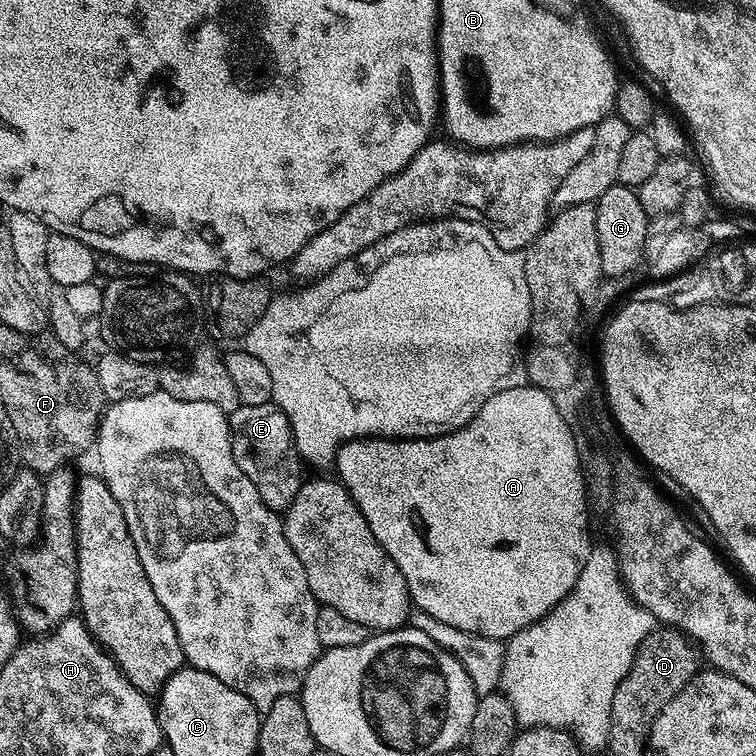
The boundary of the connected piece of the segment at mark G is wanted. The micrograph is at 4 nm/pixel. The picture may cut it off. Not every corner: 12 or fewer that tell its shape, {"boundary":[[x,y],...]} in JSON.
{"boundary":[[615,183],[596,200],[605,277],[641,267],[650,243],[639,191]]}

